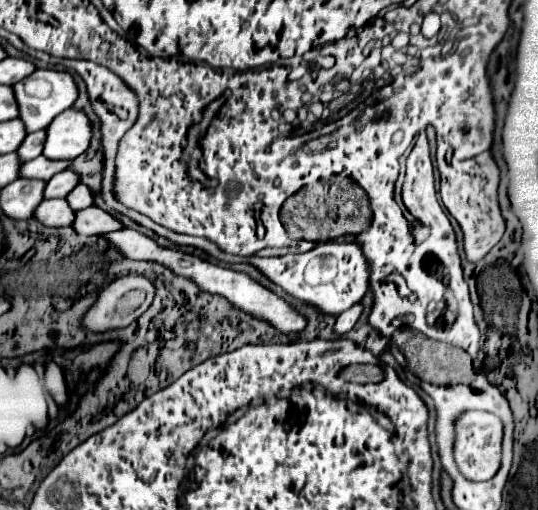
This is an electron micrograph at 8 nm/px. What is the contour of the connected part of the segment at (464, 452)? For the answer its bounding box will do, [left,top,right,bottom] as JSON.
[455,411,503,481]

